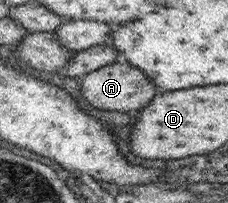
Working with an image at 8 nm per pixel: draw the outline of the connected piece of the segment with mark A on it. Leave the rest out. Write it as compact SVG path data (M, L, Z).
M126 63L104 65L82 76L78 82L80 82L80 95L86 99L88 105L108 111L140 109L142 105L148 105L148 101L156 95L154 83L150 83L140 69L134 69L132 65L128 67Z

